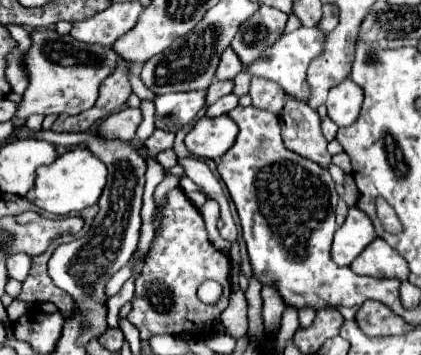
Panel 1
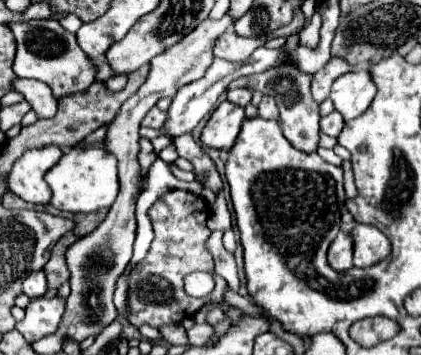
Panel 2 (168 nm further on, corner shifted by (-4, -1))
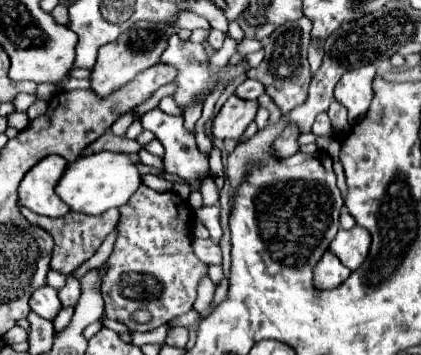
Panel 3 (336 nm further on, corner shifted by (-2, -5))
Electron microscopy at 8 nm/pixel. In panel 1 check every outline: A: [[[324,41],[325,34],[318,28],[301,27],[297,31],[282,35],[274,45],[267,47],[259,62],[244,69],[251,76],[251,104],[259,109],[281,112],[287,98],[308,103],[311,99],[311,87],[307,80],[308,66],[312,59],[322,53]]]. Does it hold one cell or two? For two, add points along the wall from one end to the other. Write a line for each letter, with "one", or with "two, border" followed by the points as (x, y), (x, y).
A: two, border (251, 76), (263, 76), (273, 80), (287, 97)

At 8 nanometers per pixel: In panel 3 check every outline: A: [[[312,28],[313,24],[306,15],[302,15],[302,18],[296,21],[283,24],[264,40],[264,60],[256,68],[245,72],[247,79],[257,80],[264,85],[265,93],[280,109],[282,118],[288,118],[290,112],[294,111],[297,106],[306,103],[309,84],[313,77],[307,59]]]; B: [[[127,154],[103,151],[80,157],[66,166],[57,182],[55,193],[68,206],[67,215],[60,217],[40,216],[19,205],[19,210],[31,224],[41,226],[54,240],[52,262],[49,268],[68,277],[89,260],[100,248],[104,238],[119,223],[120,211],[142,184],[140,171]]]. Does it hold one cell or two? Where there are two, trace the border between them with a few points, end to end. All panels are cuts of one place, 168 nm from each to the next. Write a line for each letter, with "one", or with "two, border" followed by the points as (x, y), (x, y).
A: one
B: two, border (118, 209), (109, 208), (97, 214), (69, 211)

